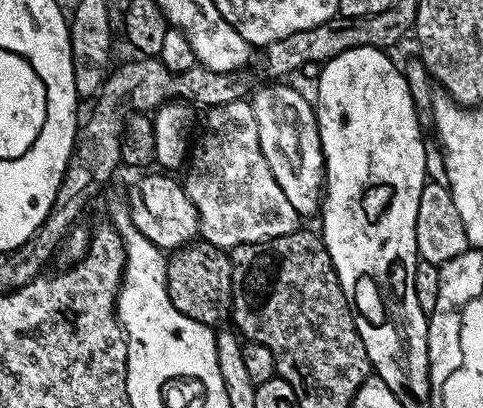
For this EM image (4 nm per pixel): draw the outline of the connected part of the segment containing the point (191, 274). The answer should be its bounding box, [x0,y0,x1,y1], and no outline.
[166,241,234,328]

